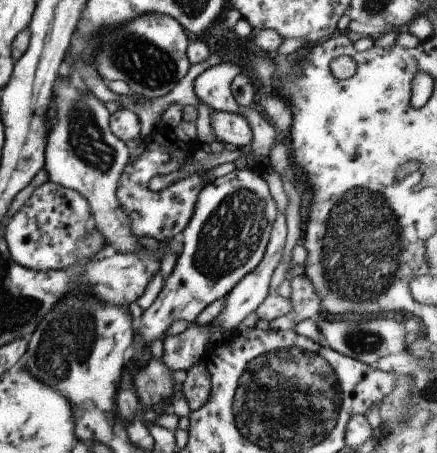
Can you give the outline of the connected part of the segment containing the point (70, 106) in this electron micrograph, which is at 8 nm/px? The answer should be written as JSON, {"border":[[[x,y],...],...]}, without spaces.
{"border":[[[60,76],[54,85],[54,102],[51,115],[54,126],[47,136],[44,153],[44,168],[48,175],[48,181],[75,190],[87,200],[92,213],[93,227],[109,242],[109,246],[116,253],[140,251],[143,242],[139,242],[131,233],[127,214],[123,211],[123,208],[120,208],[118,198],[115,197],[119,178],[127,167],[130,155],[127,146],[117,136],[114,136],[110,130],[110,113],[107,111],[105,104],[88,90],[82,79]]]}

